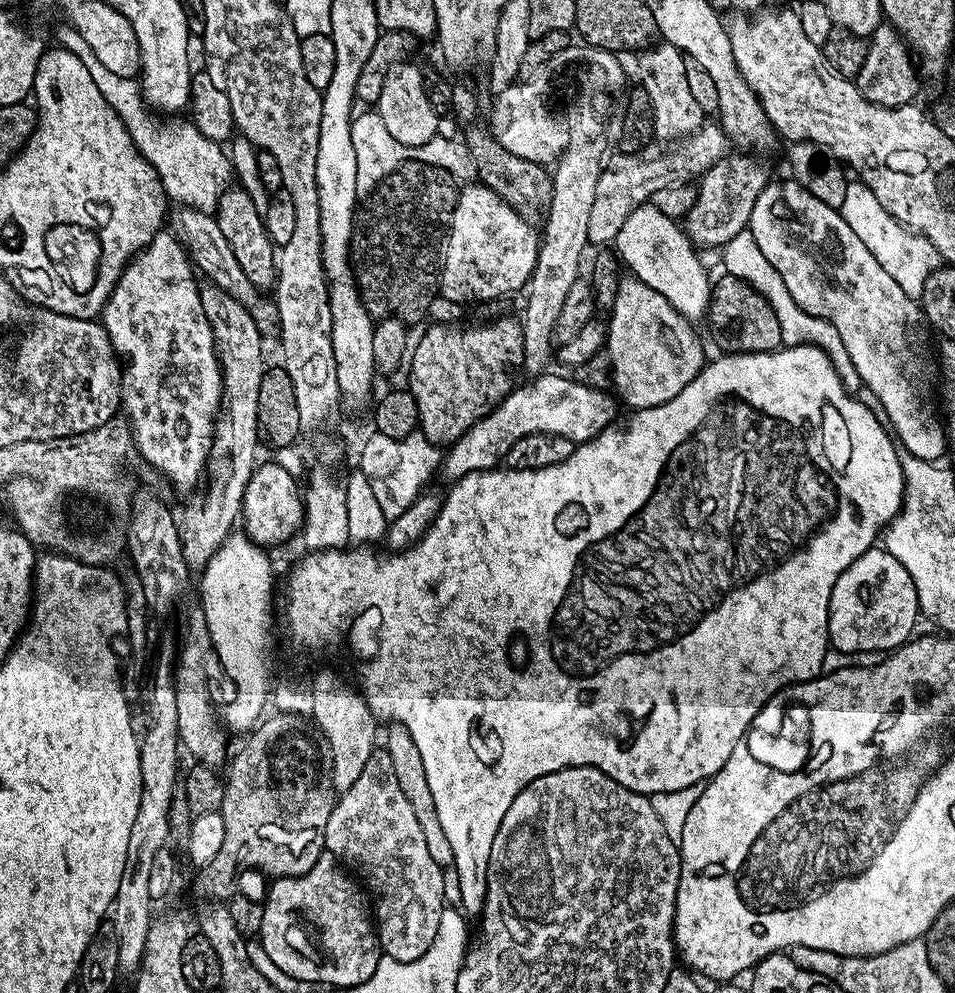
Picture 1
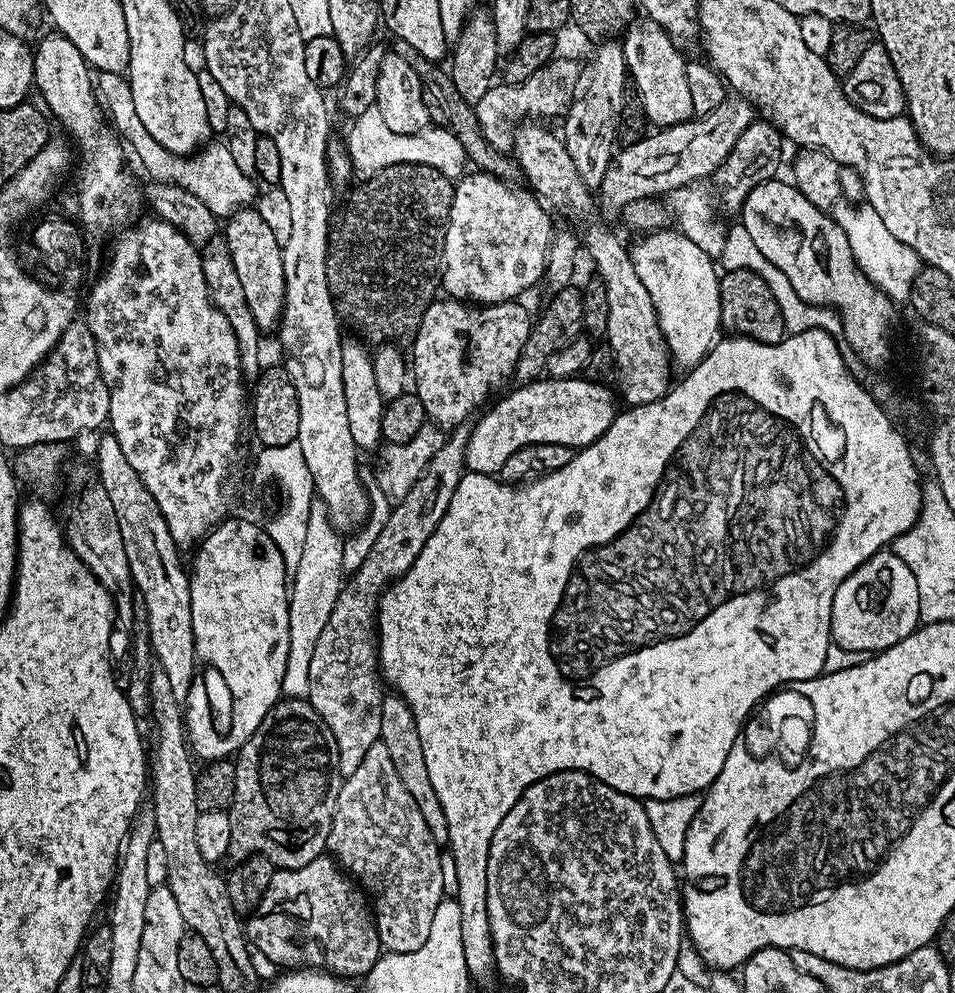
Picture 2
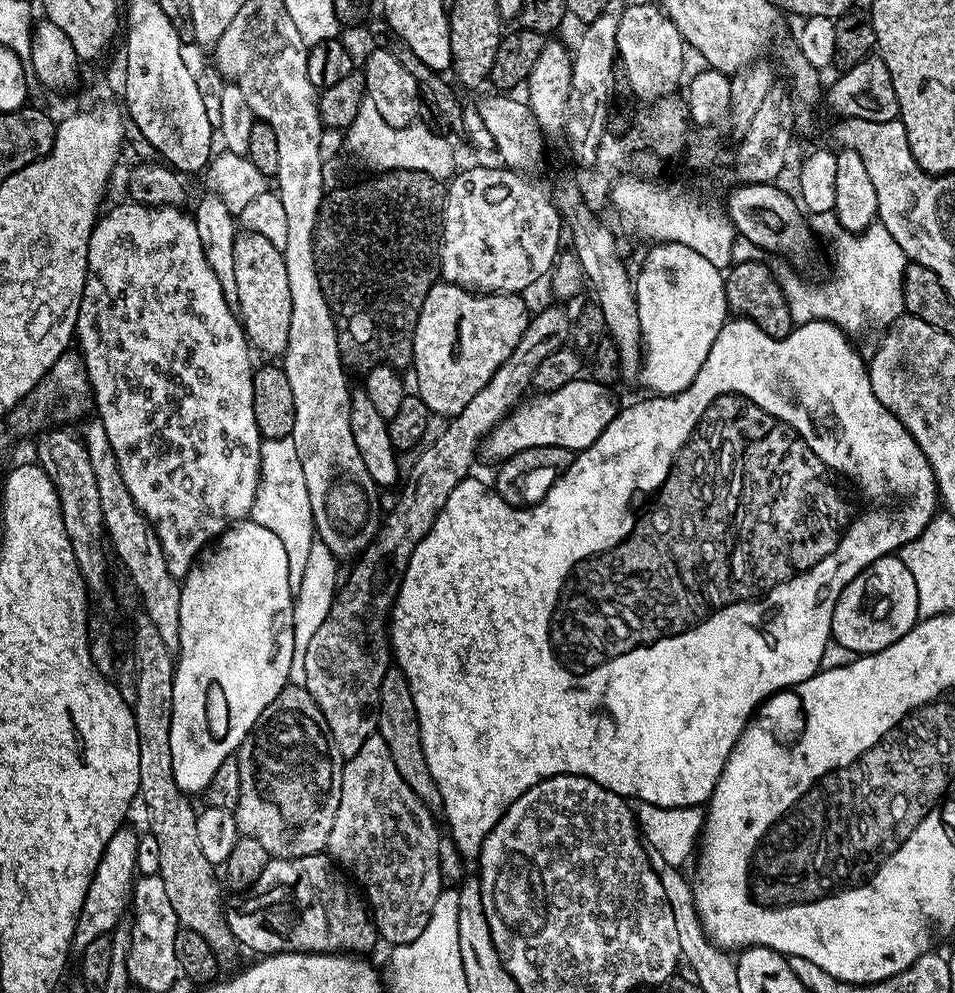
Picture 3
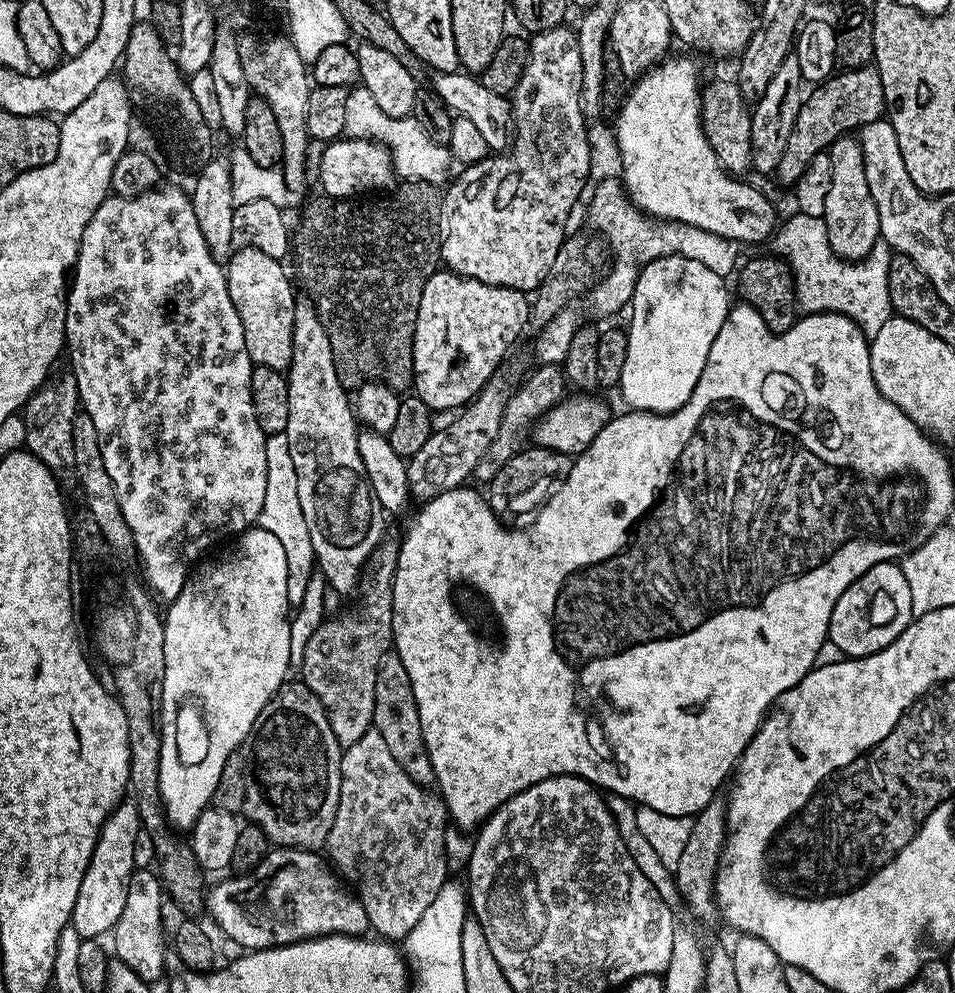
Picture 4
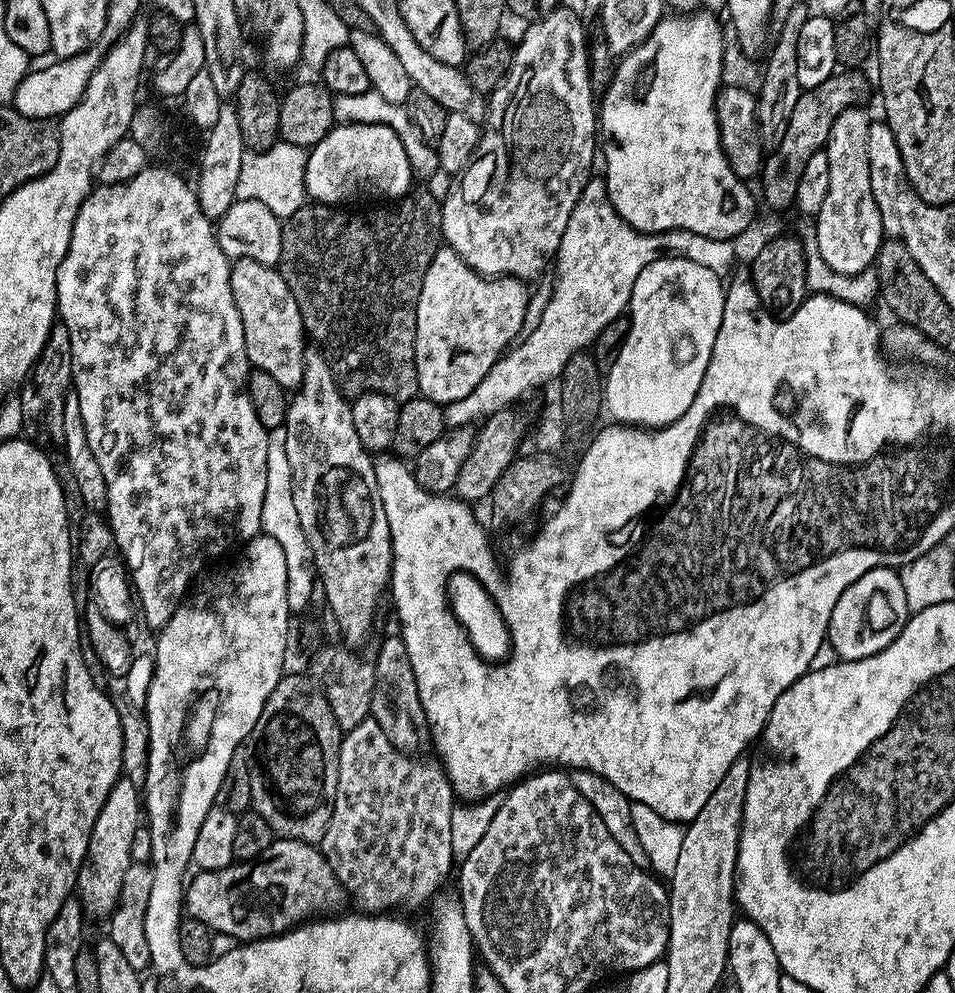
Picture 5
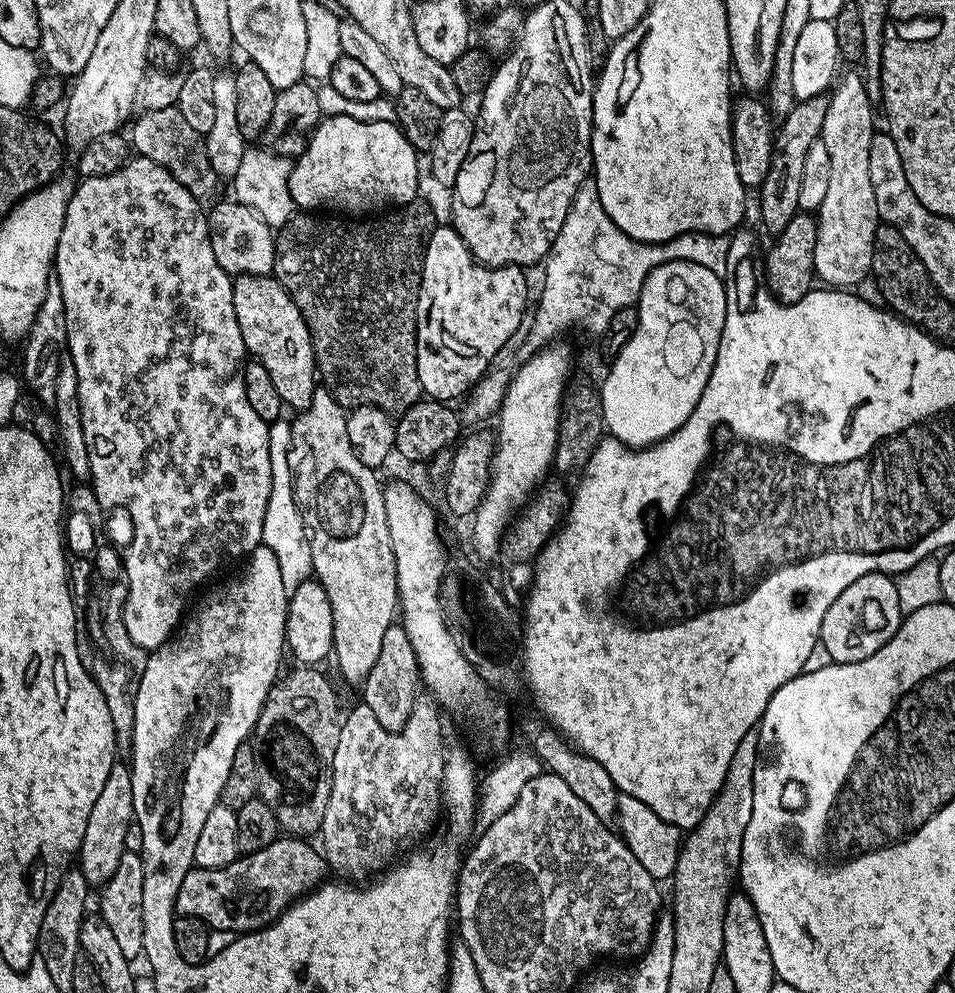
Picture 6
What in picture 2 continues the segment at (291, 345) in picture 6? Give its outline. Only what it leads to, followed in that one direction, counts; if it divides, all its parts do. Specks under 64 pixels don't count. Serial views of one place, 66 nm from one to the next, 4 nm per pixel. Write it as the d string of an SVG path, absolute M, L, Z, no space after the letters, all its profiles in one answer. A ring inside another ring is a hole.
M240 206L227 217L226 223L222 228L222 239L224 244L230 250L230 258L234 262L234 270L238 270L238 282L242 282L242 294L246 294L246 306L250 308L250 314L254 316L254 322L260 328L261 333L268 334L268 331L275 329L280 323L280 316L284 313L284 267L282 266L282 258L284 257L284 249L278 242L278 238L274 238L274 234L270 234L270 226L266 226L266 221L262 219L262 214L258 214L255 207Z

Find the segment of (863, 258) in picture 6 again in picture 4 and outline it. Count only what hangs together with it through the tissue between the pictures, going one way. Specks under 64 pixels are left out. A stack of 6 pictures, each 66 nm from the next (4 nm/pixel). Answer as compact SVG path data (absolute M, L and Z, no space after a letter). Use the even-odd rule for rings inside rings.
M845 134L839 136L827 149L830 158L830 167L834 169L830 173L830 195L826 197L826 210L822 217L830 246L837 256L845 262L860 262L860 259L875 246L876 240L881 239L880 219L878 218L878 206L874 206L874 198L870 194L870 182L866 182L866 166L859 139L855 135Z

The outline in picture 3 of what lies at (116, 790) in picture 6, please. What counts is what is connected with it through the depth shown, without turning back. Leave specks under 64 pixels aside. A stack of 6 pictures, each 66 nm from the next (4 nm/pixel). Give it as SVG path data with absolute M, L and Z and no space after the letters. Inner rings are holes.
M131 826L119 828L106 842L104 858L100 861L96 877L90 882L90 890L86 902L82 902L80 917L76 923L76 933L72 939L72 947L77 953L86 950L94 938L102 938L121 927L124 911L129 911L132 903L132 885L137 879L136 859L138 858L138 842L140 836Z

